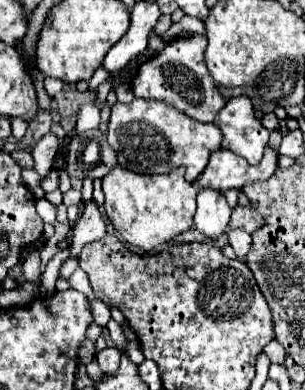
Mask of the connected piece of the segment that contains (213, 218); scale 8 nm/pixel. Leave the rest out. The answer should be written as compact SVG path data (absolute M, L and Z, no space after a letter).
M211 188L199 190L197 194L197 212L195 212L195 228L207 238L219 238L227 232L231 208L221 192L213 192Z

